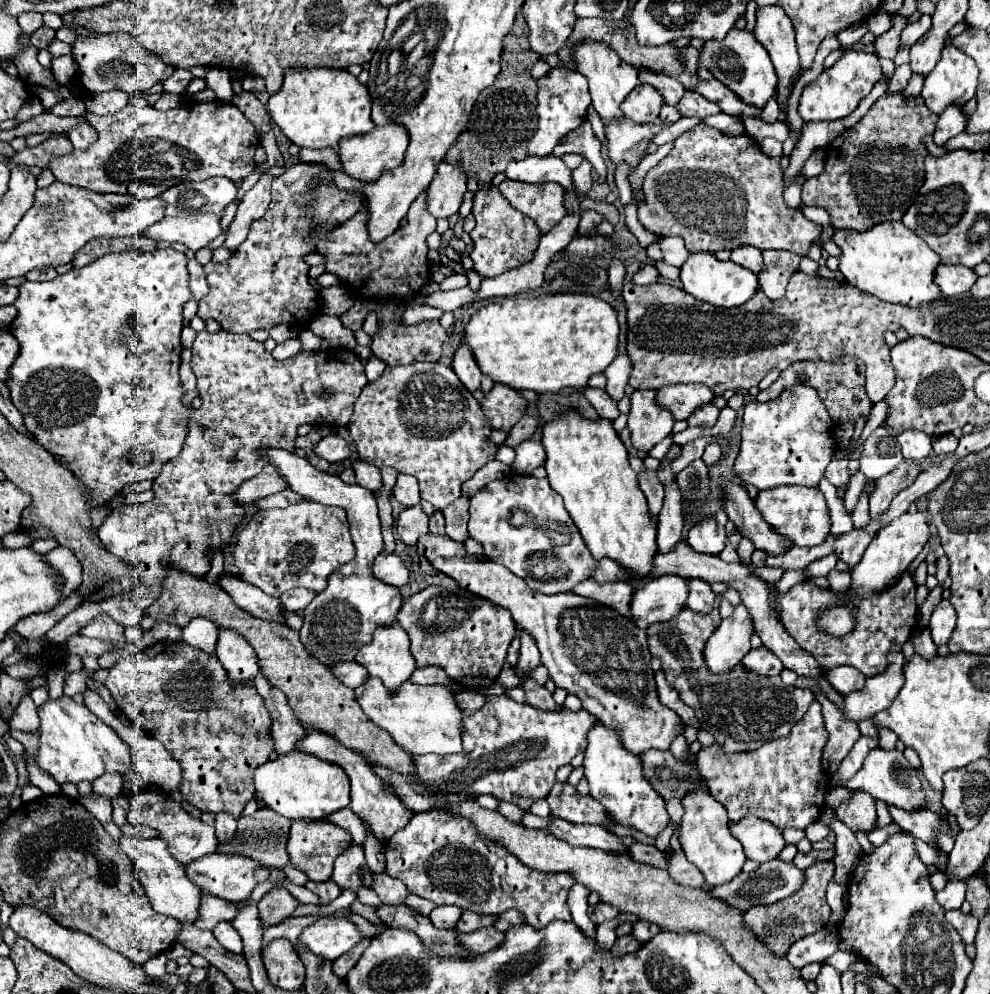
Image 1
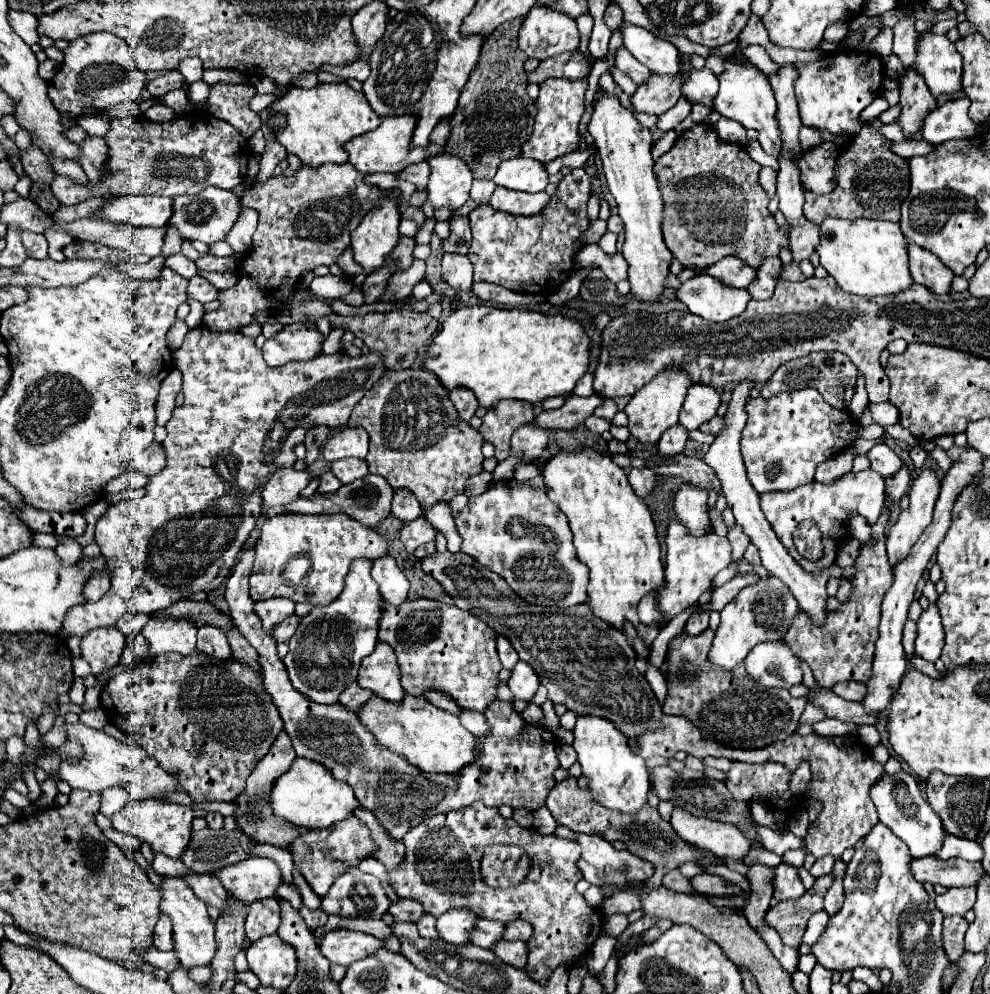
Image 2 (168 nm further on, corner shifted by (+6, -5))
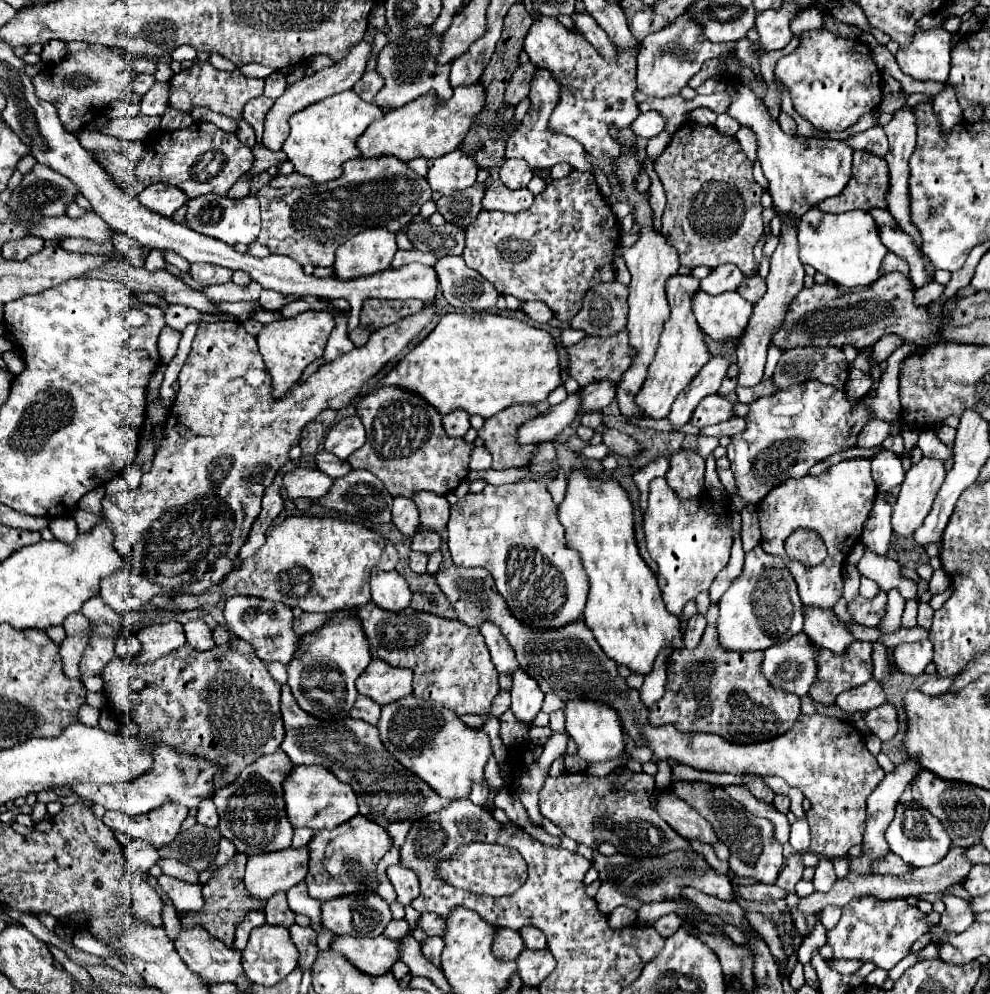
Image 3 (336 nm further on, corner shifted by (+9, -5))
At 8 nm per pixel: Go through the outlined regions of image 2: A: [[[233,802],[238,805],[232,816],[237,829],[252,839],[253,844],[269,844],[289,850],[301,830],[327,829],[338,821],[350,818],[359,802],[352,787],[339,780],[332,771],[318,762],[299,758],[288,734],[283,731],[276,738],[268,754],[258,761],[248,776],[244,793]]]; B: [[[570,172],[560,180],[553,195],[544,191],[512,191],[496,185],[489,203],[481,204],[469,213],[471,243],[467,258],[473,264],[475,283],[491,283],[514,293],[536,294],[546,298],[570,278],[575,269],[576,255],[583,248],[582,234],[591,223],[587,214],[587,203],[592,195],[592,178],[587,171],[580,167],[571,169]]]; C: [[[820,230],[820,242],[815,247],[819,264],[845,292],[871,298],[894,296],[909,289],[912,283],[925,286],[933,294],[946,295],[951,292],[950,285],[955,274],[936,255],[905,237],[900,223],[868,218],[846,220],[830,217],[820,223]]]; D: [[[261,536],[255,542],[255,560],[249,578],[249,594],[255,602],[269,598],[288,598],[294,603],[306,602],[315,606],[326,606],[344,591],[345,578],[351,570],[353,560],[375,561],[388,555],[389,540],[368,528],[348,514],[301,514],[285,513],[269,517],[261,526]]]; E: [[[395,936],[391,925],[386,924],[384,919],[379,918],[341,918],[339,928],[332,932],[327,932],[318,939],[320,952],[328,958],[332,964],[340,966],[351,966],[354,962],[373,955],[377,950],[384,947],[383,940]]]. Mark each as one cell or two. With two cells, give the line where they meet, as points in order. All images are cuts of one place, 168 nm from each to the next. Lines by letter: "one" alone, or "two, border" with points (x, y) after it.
A: two, border (297, 757), (272, 783), (268, 792), (268, 804), (277, 816), (291, 822), (300, 830)
B: two, border (551, 195), (541, 211), (531, 215), (512, 214), (496, 210), (488, 203)
C: two, border (905, 237), (909, 274), (913, 282)
D: one
E: two, border (338, 928), (345, 927), (364, 931), (382, 941)

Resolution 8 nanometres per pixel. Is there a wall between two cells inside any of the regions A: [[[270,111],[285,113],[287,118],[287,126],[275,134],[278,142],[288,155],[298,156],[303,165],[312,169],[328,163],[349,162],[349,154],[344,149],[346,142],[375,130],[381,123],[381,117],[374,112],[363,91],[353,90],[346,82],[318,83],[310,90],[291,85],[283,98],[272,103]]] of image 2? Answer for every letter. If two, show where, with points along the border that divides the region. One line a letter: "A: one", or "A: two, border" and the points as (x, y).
A: one

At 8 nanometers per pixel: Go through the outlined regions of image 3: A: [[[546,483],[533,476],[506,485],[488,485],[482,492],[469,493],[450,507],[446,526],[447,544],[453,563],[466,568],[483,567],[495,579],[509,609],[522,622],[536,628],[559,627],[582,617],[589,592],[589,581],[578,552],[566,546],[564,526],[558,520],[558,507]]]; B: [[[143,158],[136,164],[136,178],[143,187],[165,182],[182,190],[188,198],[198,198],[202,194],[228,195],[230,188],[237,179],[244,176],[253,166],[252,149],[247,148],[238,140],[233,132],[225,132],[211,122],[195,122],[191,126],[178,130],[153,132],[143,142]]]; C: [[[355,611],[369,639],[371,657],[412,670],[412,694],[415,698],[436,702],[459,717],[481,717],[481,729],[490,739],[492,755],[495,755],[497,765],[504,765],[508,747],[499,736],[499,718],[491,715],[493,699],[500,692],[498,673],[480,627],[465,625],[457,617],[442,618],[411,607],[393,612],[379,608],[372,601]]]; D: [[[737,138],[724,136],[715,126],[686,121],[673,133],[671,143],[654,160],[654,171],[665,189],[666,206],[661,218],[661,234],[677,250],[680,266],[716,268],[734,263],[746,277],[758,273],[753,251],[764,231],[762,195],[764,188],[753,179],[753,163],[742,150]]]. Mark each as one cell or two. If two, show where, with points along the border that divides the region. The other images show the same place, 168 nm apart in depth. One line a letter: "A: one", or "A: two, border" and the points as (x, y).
A: one
B: one
C: one
D: one

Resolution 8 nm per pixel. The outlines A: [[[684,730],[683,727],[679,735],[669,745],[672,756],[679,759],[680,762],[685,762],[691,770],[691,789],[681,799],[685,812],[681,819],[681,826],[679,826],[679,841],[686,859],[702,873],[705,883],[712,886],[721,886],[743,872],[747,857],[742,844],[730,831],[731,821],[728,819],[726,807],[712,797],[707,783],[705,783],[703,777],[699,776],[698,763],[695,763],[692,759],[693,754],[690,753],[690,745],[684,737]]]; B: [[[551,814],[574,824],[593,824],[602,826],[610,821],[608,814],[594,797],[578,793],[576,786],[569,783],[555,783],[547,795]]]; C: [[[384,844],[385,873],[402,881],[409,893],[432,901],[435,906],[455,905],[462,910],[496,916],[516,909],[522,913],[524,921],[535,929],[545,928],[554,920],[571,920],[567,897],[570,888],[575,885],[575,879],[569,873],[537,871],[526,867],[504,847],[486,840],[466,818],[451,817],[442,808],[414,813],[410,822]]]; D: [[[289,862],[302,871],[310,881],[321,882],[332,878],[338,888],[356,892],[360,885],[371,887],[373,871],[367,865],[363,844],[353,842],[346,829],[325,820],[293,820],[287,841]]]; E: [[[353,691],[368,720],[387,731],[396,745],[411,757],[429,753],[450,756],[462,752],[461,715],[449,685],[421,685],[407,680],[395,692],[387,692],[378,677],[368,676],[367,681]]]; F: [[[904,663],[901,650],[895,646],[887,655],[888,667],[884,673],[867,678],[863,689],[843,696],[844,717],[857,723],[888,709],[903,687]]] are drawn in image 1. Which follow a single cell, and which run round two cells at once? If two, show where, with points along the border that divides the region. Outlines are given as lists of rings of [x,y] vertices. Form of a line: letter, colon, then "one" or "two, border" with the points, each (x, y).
A: one
B: one
C: one
D: two, border (352, 842), (334, 860), (330, 874), (331, 877)
E: one
F: one

